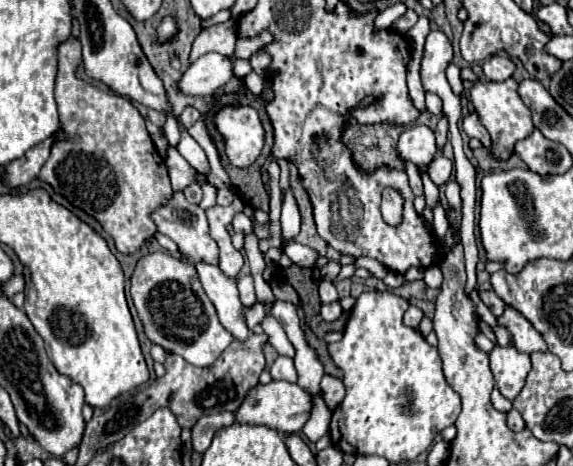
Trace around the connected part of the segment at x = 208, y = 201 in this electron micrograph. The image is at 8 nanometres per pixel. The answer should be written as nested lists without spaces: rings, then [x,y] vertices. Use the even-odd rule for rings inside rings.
[[[195,173],[195,179],[197,179],[197,183],[199,183],[201,189],[203,189],[203,201],[201,201],[199,205],[201,205],[203,209],[213,207],[213,205],[215,205],[215,199],[217,199],[217,187],[215,187],[213,183],[209,183],[207,175],[203,175],[203,173]]]

